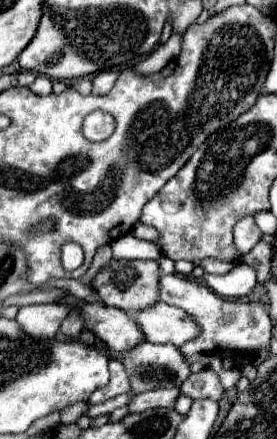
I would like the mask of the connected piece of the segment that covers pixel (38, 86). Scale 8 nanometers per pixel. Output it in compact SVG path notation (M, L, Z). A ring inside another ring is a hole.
M39 75L30 86L32 92L37 95L49 95L52 93L53 83L44 75Z

